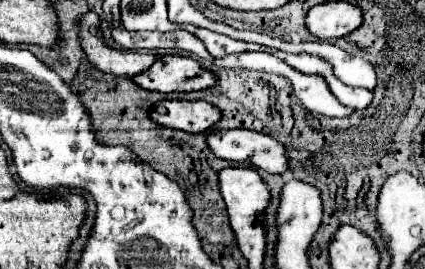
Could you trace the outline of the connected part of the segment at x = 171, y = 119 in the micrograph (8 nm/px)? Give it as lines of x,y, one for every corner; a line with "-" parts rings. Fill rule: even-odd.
161,101
151,109
151,119
187,133
205,133
217,125
221,111
207,101

